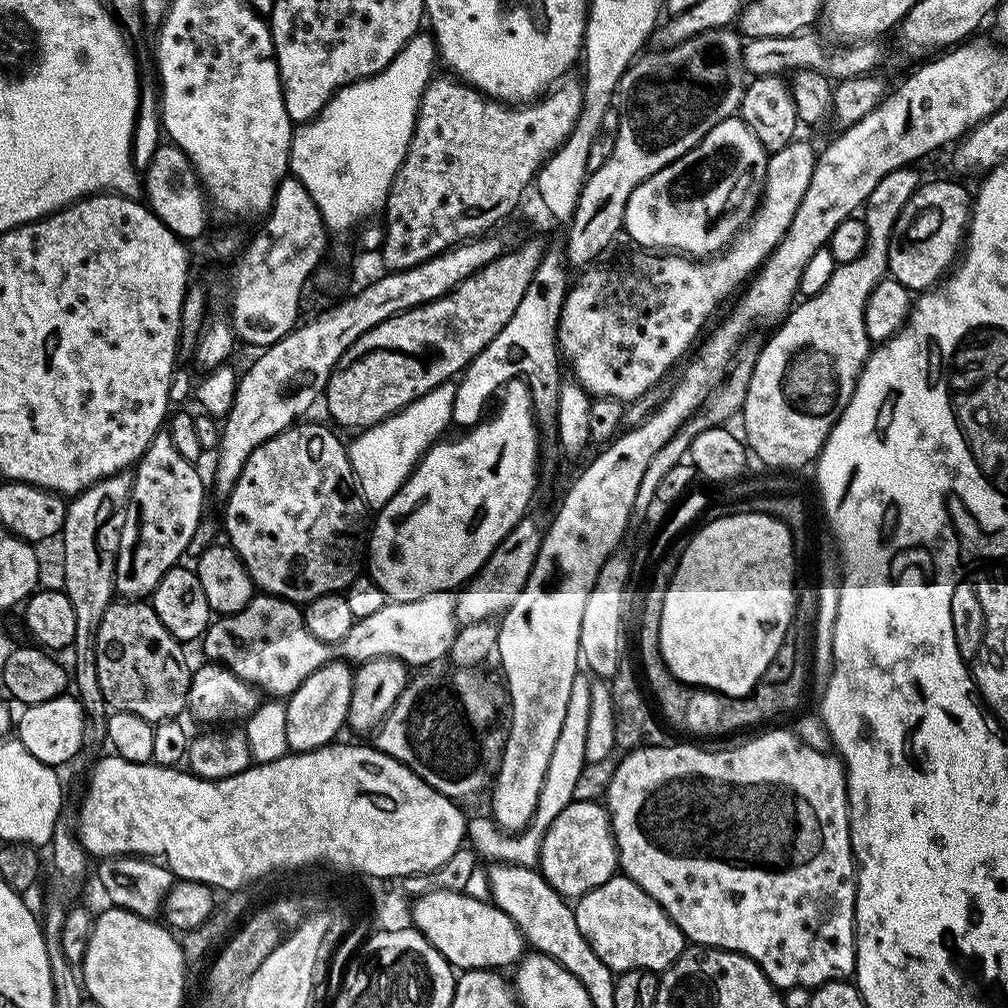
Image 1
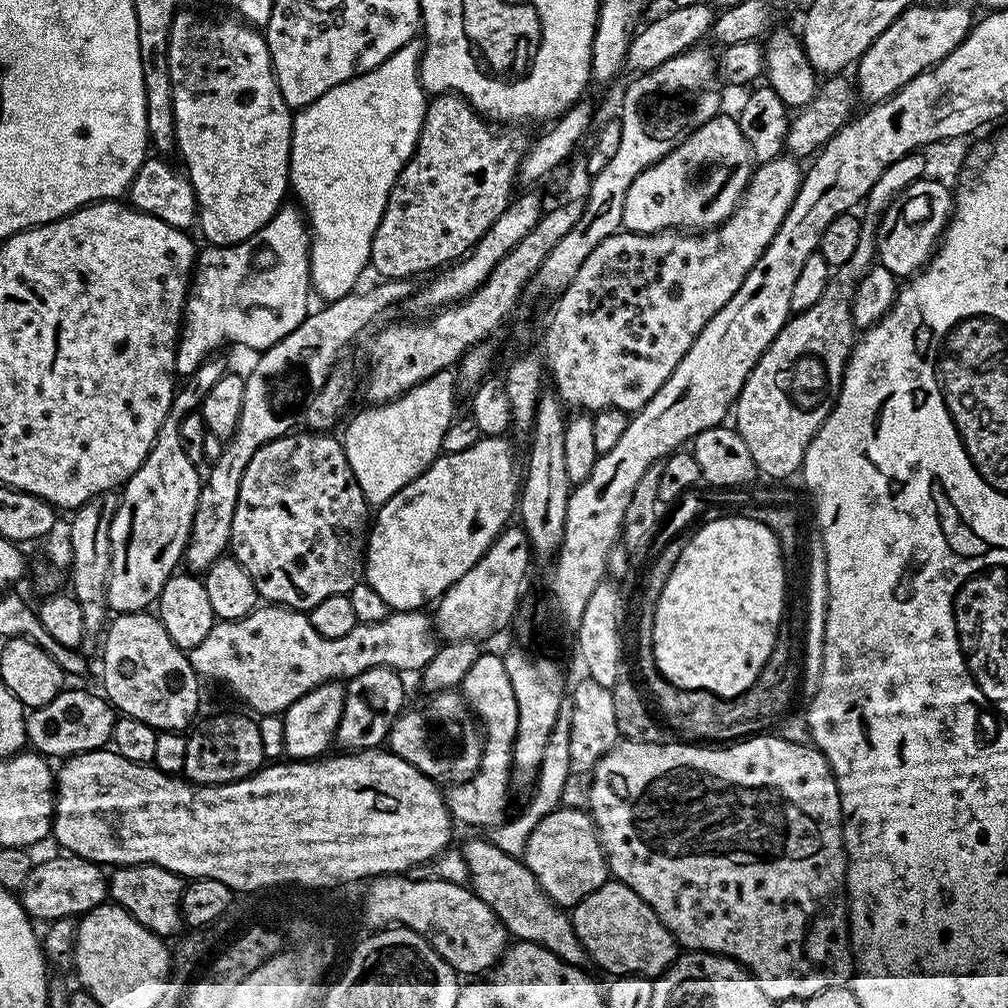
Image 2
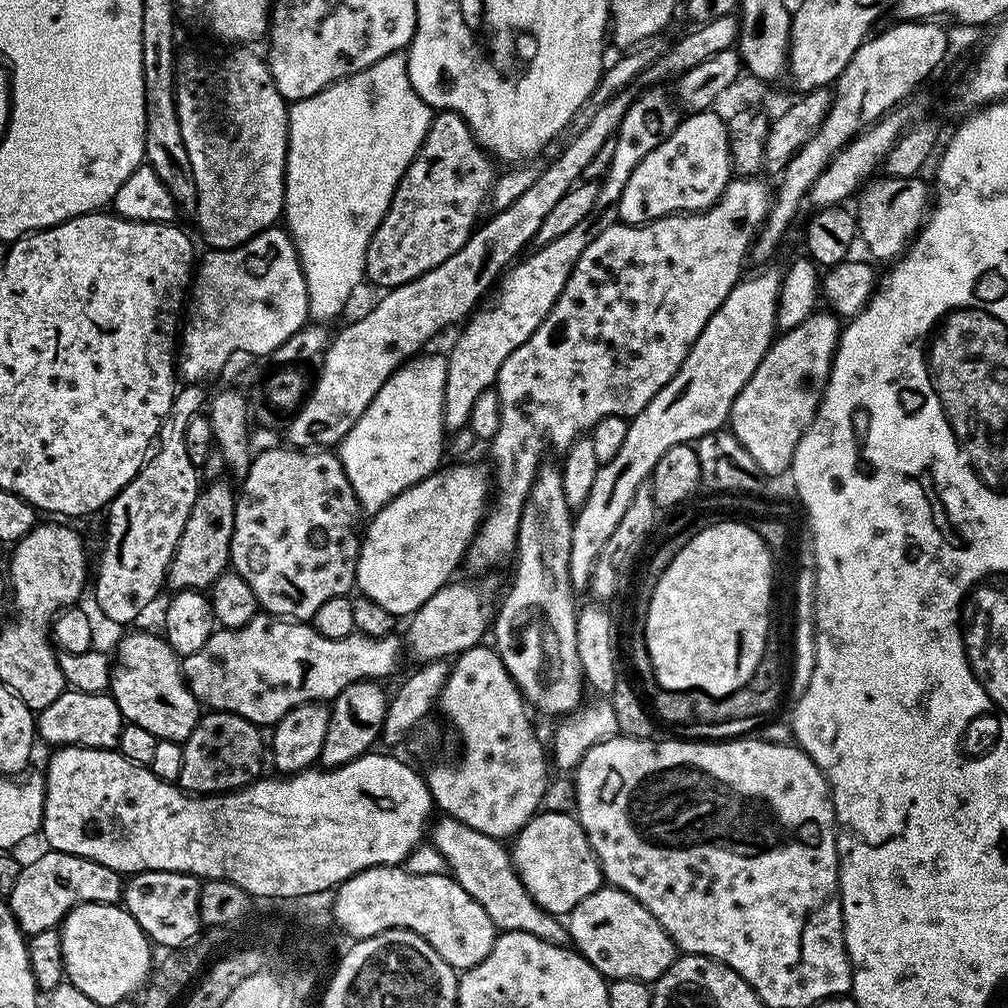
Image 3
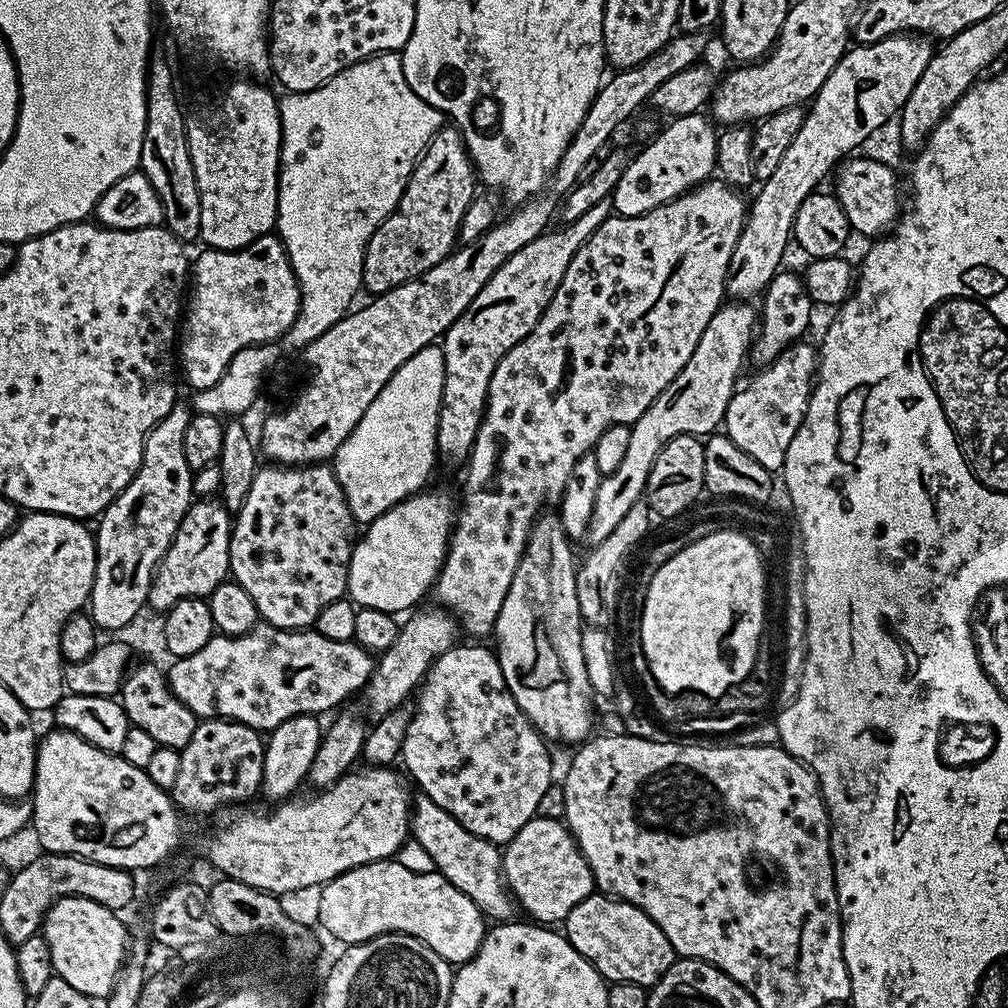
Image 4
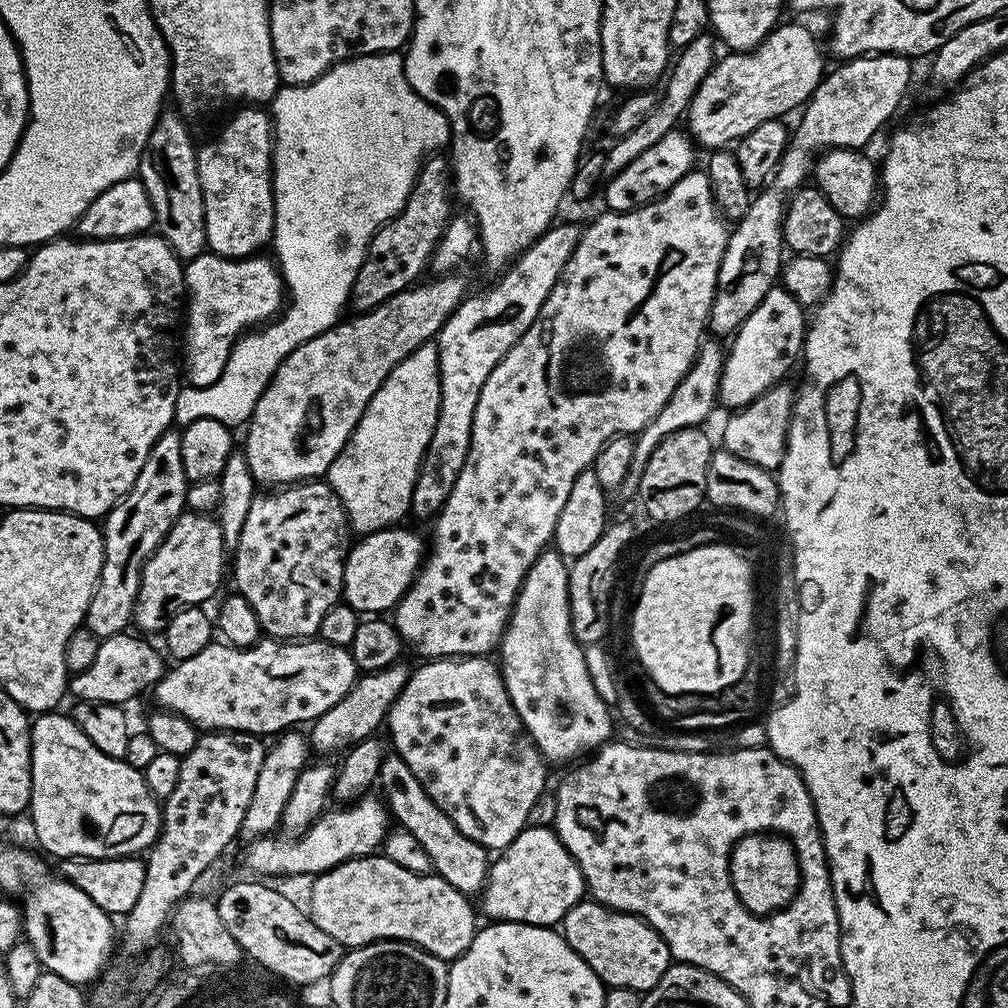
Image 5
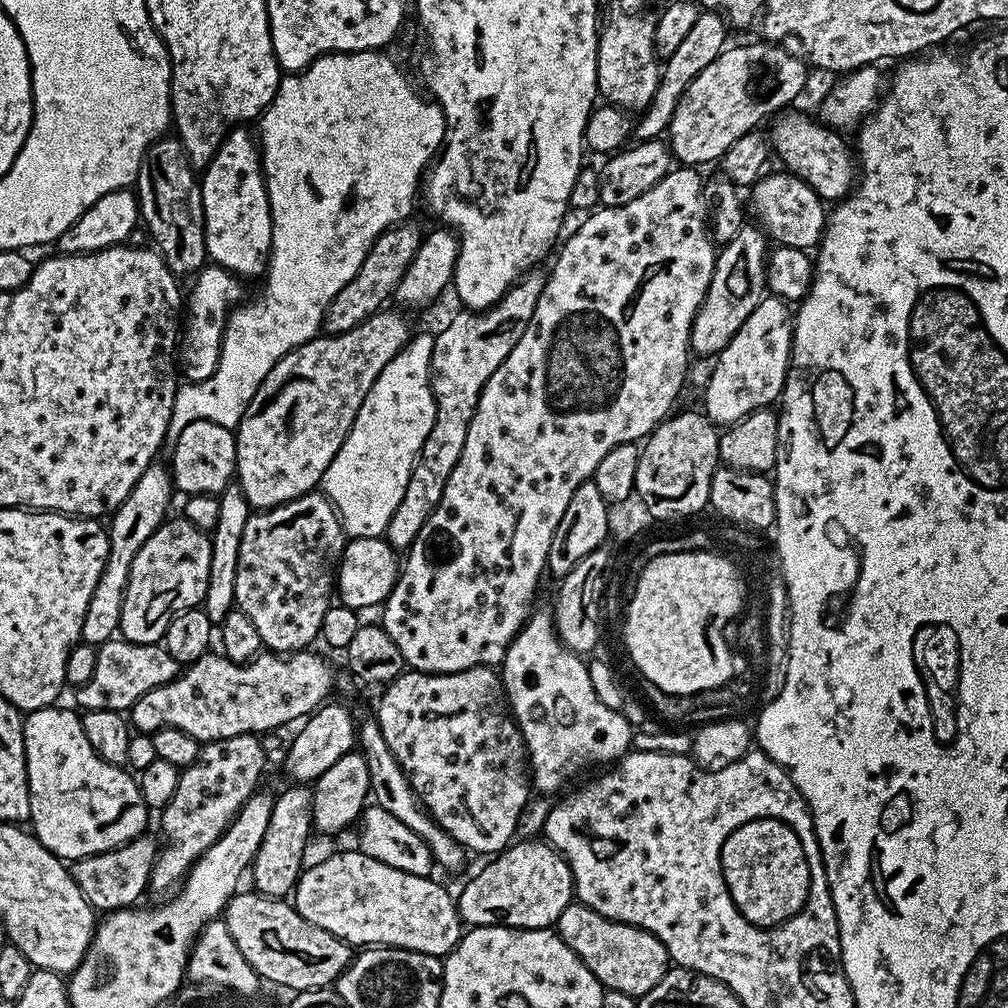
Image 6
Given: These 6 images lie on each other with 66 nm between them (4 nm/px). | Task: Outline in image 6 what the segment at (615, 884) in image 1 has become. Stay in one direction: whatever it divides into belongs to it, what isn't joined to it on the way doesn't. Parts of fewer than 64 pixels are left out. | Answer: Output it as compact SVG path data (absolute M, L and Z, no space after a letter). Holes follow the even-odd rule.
M573 902L557 918L556 935L574 950L574 954L592 971L605 989L622 990L637 998L645 996L664 977L670 967L668 951L654 934L622 922L614 922L590 906Z

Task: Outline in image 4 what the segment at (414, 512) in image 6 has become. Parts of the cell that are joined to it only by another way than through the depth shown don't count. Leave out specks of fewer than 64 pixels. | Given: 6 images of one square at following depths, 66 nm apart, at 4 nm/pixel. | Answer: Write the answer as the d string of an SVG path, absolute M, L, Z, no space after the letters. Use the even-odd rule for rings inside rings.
M611 199L598 202L594 210L586 210L582 218L574 222L560 226L557 232L545 230L534 242L526 242L522 250L512 257L498 269L478 290L478 298L470 302L458 319L449 326L448 331L442 337L442 347L444 349L444 385L442 386L442 402L440 403L440 413L438 414L438 434L436 435L437 457L448 468L463 469L468 463L468 458L472 454L472 443L476 440L476 435L480 429L480 422L484 415L484 405L488 403L488 387L490 378L498 366L498 362L514 346L518 346L528 337L530 330L540 321L544 311L548 308L548 303L554 298L562 278L566 274L566 266L570 266L570 258L578 254L578 250L594 235L598 226L613 215Z

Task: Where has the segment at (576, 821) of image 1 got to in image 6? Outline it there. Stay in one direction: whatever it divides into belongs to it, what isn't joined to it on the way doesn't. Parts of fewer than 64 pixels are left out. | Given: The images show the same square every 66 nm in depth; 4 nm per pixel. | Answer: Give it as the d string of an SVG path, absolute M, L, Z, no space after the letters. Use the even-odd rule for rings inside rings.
M540 838L513 842L477 876L464 884L455 897L465 925L481 928L503 923L508 928L552 928L562 910L573 903L572 871L563 856Z

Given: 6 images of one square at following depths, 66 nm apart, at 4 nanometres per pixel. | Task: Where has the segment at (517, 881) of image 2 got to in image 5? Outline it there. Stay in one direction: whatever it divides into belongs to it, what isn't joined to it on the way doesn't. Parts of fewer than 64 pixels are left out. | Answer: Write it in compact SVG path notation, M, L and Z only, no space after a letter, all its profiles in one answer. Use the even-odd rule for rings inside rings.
M395 754L385 755L378 777L379 795L382 797L393 821L401 829L409 832L418 840L419 846L429 856L431 871L441 876L450 886L465 894L476 894L483 889L484 879L488 877L490 867L489 853L474 838L466 838L446 814L430 797L426 790L414 778L414 770Z

